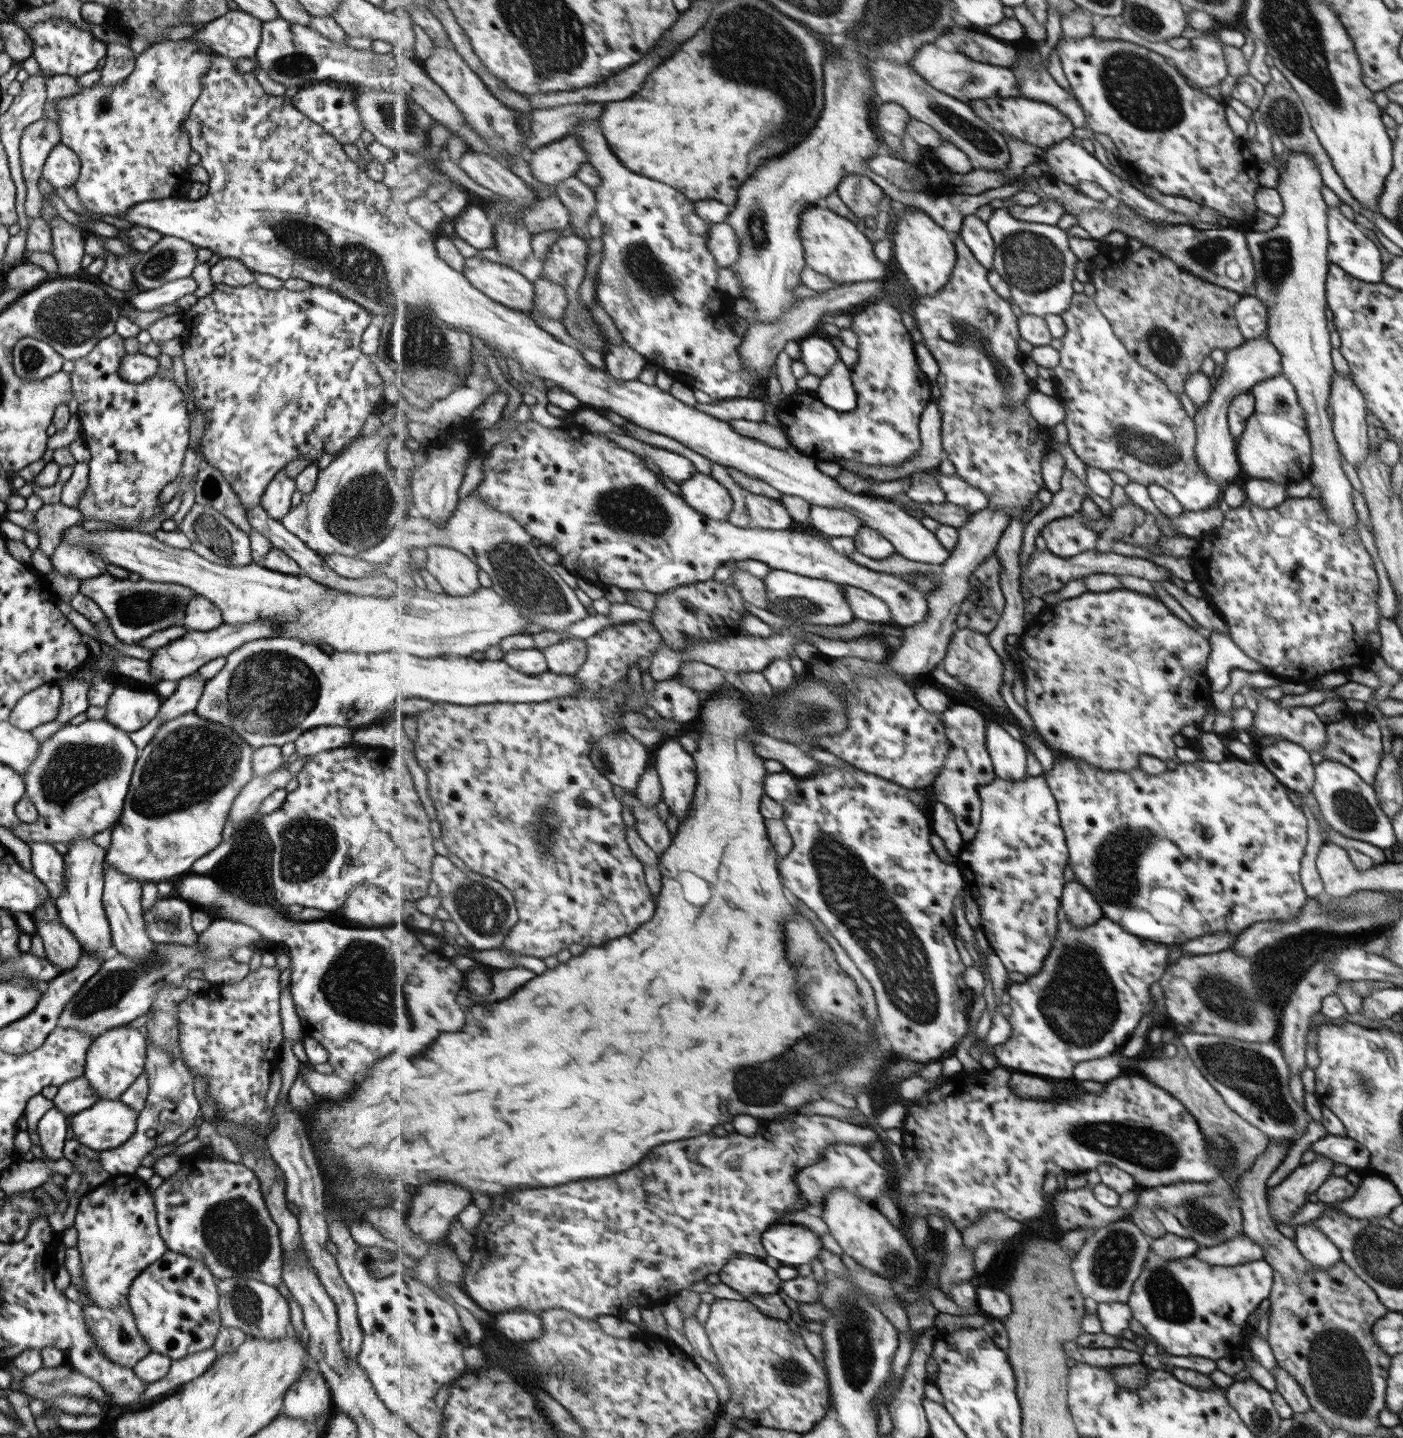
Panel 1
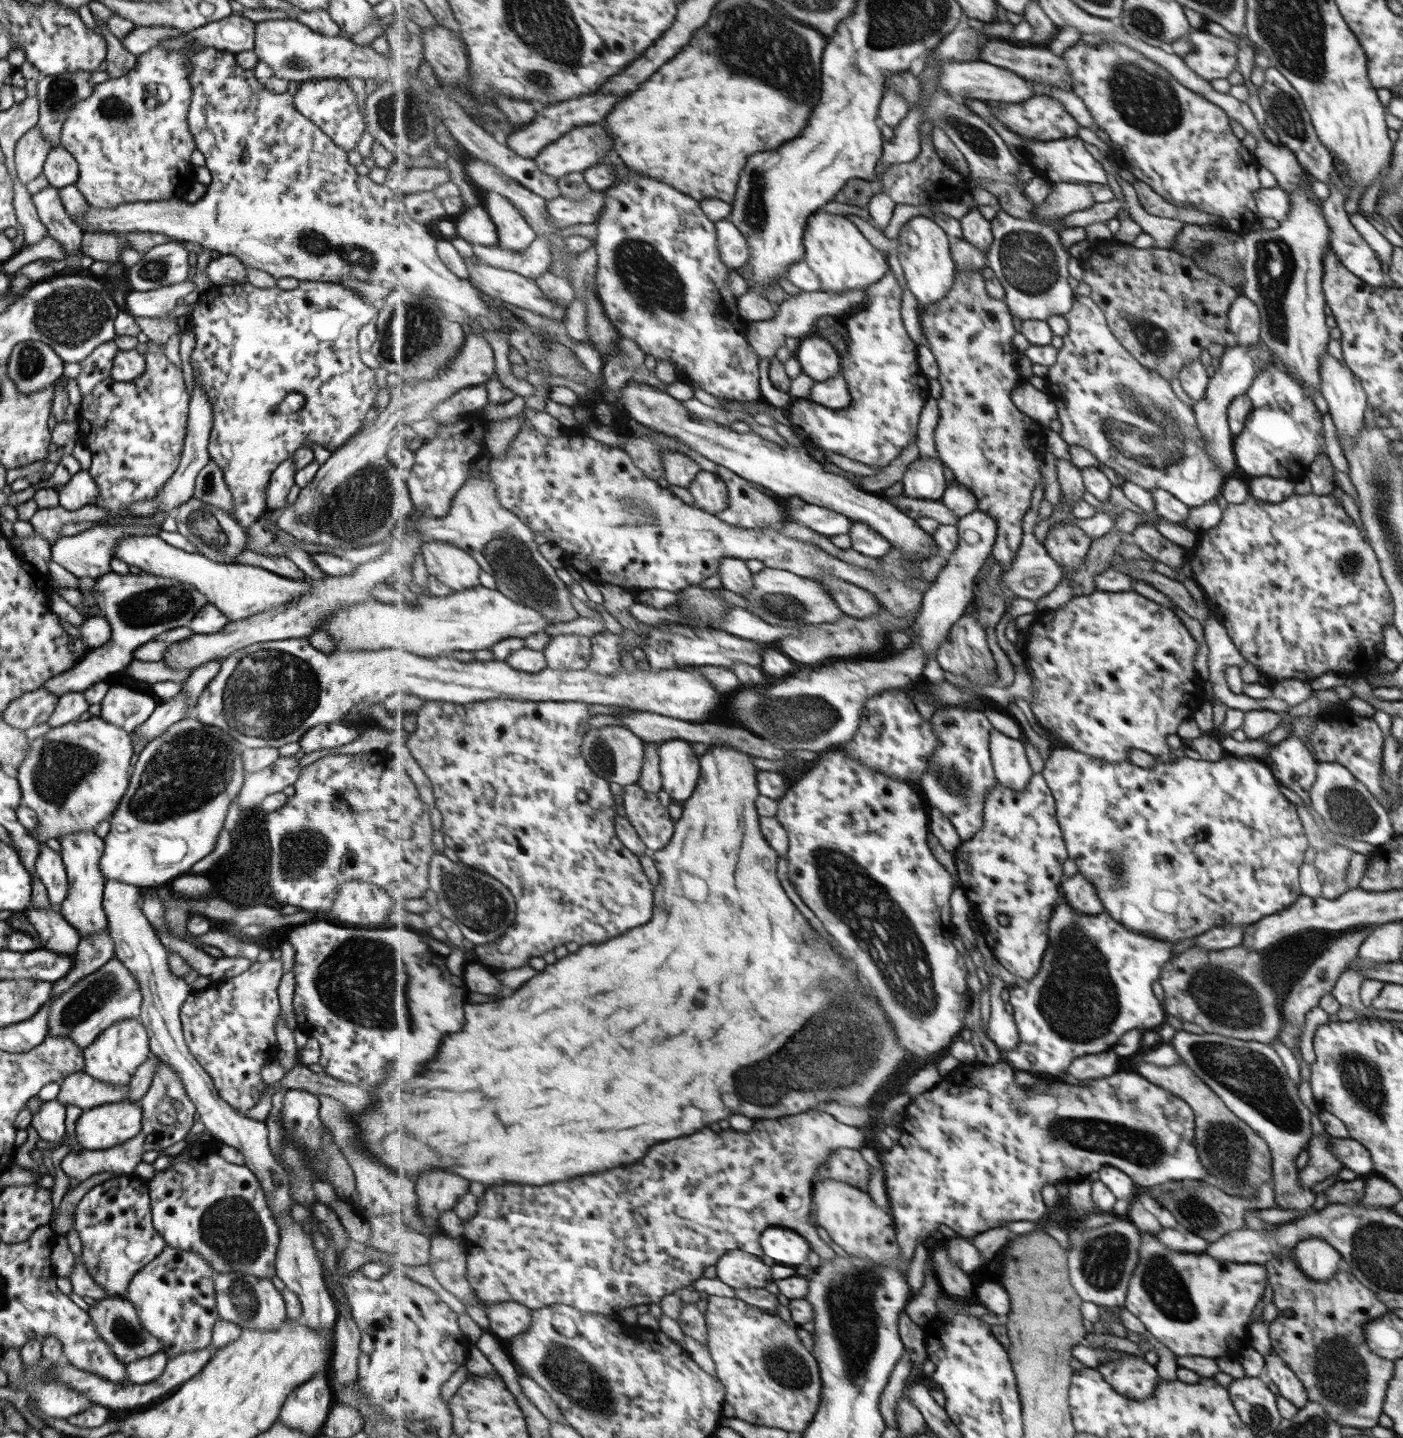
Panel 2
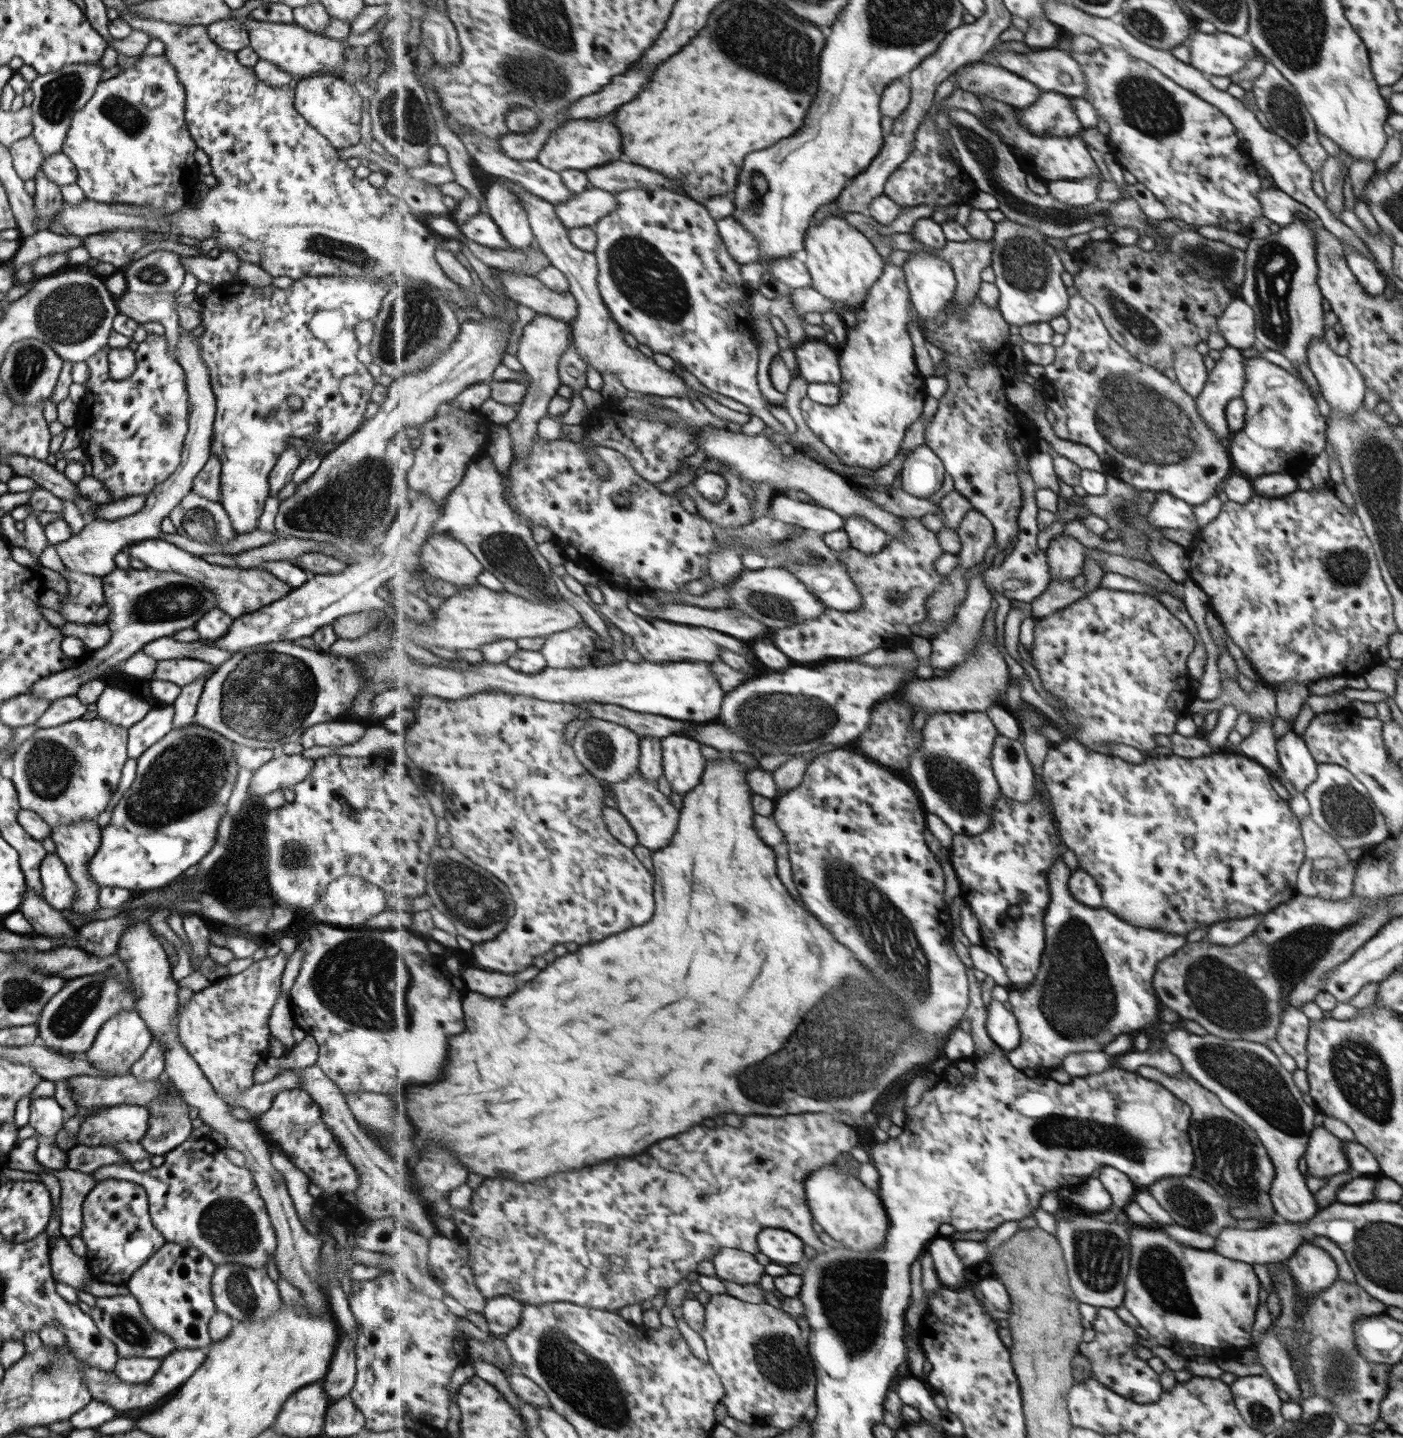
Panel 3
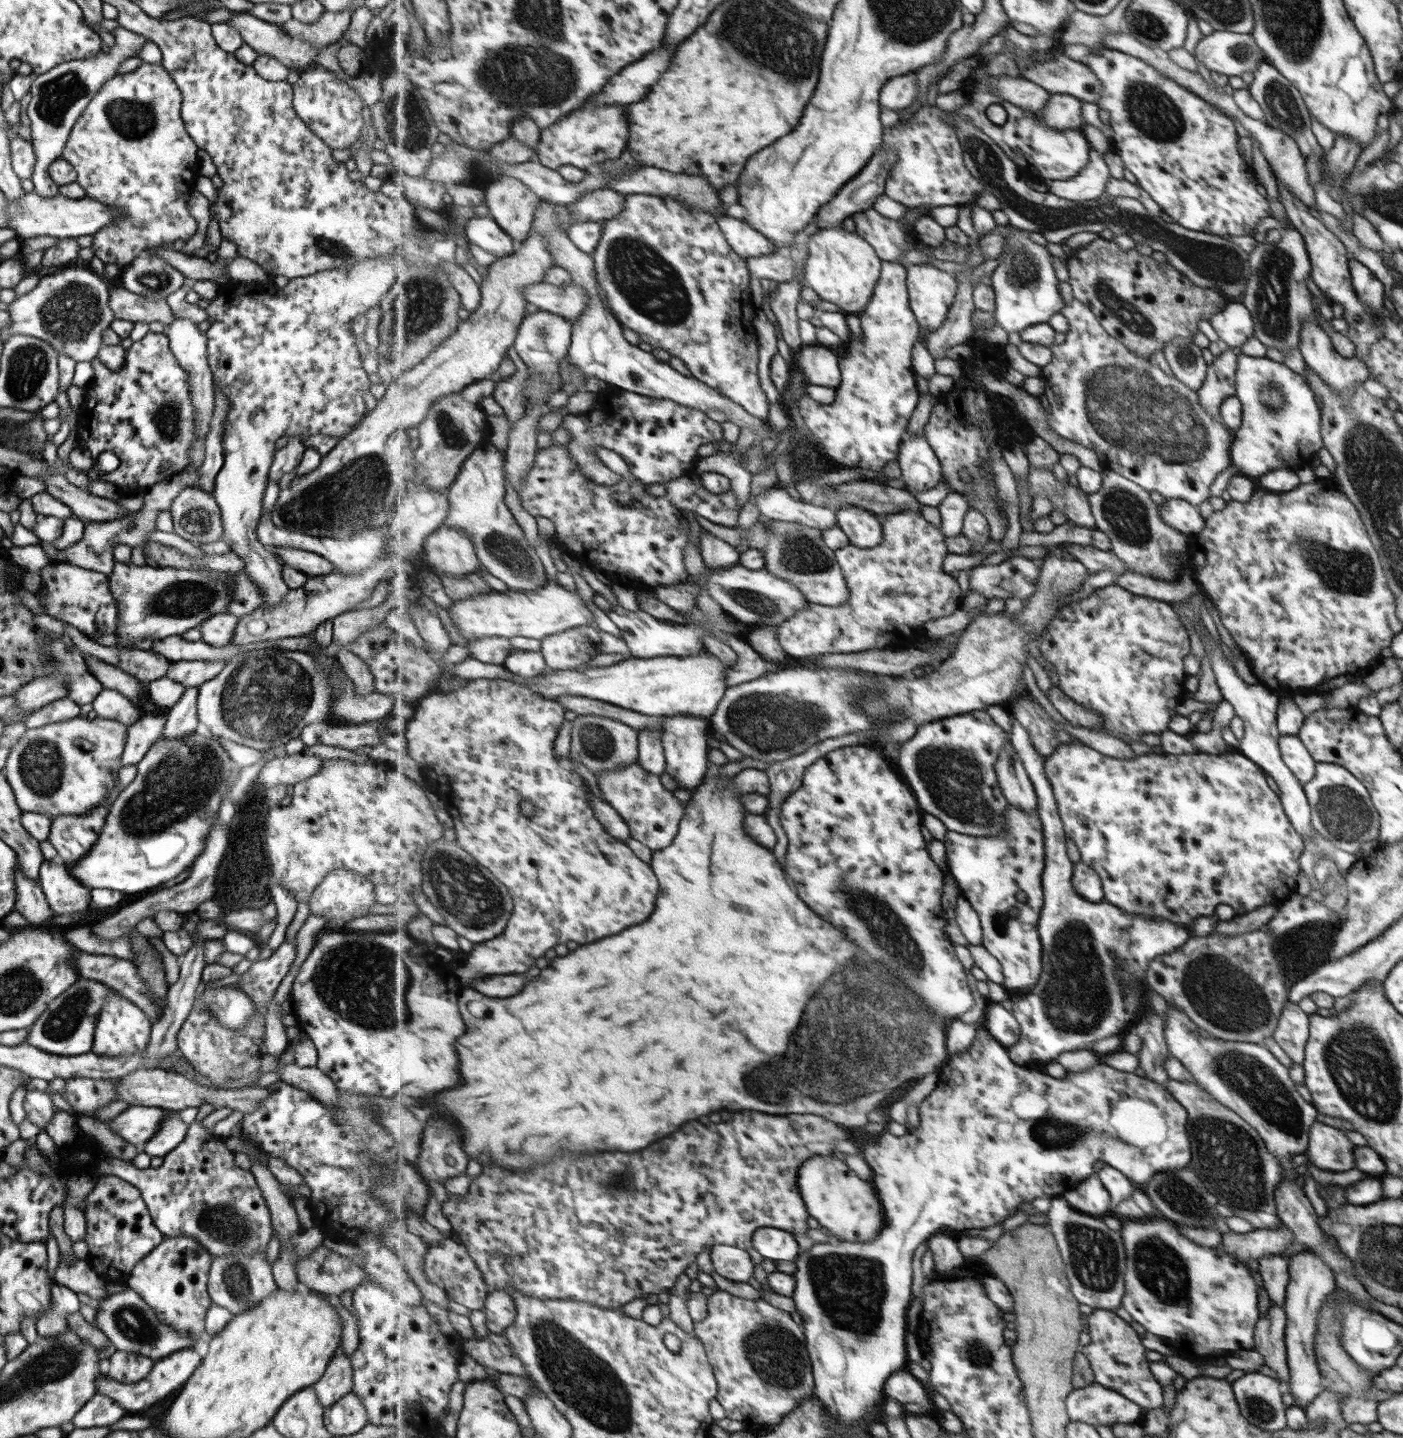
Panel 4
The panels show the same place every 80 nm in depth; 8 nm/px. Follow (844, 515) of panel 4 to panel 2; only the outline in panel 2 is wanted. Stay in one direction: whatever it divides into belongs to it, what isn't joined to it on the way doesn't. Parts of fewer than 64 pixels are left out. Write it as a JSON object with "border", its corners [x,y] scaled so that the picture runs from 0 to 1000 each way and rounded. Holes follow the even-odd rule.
{"border":[[[609,362],[605,373],[607,376],[607,381],[617,387],[627,389],[635,383],[635,377],[618,364]]]}

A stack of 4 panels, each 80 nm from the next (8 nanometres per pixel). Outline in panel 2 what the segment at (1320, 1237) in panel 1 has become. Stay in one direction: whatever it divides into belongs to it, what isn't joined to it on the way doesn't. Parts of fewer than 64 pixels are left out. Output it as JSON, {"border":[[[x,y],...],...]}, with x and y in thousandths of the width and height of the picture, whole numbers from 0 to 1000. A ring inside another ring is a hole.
{"border":[[[933,860],[923,865],[921,873],[929,887],[937,892],[946,892],[957,879],[953,869],[939,860]]]}

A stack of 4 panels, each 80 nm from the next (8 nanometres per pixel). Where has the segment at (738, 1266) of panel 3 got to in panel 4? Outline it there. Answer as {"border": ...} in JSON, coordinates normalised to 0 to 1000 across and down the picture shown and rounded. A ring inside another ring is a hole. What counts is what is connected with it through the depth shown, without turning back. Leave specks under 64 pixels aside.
{"border":[[[520,865],[508,866],[506,871],[509,883],[514,887],[523,892],[534,892],[538,886],[538,878],[532,869]]]}

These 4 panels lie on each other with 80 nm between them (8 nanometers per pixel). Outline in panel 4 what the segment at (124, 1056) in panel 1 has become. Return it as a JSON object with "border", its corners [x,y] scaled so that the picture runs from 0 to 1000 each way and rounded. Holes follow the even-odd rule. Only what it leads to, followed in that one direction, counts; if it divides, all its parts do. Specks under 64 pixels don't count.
{"border":[[[81,689],[76,693],[68,710],[64,732],[71,734],[95,734],[102,731],[106,724],[108,711],[93,696]]]}

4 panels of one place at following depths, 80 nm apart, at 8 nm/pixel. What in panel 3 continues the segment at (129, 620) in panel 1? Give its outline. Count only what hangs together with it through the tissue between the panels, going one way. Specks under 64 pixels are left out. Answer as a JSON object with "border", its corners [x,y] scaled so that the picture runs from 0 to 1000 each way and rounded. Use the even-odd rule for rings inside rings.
{"border":[[[82,394],[78,399],[71,401],[71,403],[72,405],[73,405],[73,417],[75,417],[75,421],[77,422],[76,435],[78,438],[78,444],[75,447],[75,449],[62,454],[56,460],[55,465],[46,465],[24,474],[19,481],[21,483],[36,487],[36,488],[53,483],[60,474],[67,471],[72,472],[77,469],[78,467],[85,466],[85,462],[91,458],[96,455],[96,453],[100,452],[105,446],[122,442],[130,437],[136,437],[138,433],[141,432],[145,427],[153,423],[153,415],[152,415],[152,412],[149,410],[146,410],[143,405],[140,405],[140,403],[125,398],[114,398],[106,395],[95,396],[93,395],[85,396]]]}

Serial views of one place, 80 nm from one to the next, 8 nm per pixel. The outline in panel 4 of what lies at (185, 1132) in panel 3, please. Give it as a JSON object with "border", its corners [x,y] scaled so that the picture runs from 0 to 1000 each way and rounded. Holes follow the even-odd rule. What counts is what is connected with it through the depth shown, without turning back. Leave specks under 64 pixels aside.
{"border":[[[117,771],[117,773],[118,773],[118,775],[115,777],[115,780],[113,782],[110,790],[108,790],[108,793],[103,796],[101,800],[107,805],[117,805],[132,791],[134,782],[129,780],[128,773]]]}

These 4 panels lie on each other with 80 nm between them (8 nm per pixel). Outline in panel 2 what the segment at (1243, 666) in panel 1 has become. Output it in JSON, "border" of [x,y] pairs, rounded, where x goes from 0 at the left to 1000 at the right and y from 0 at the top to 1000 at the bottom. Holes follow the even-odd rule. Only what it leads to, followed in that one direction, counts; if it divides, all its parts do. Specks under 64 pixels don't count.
{"border":[[[864,426],[861,430],[857,434],[857,438],[858,439],[858,445],[859,448],[861,451],[860,455],[860,466],[861,466],[861,473],[862,473],[862,476],[864,477],[864,483],[866,484],[866,490],[870,490],[870,491],[873,491],[874,492],[882,493],[884,494],[892,494],[897,493],[904,493],[912,497],[914,499],[914,495],[916,495],[918,493],[918,490],[914,488],[912,485],[907,485],[907,484],[899,485],[899,486],[893,486],[888,484],[886,482],[880,483],[875,478],[875,476],[873,475],[873,469],[872,466],[875,463],[881,463],[885,464],[887,459],[886,456],[885,456],[884,453],[880,451],[880,447],[877,446],[877,444],[874,442],[874,438],[871,436],[870,433],[870,430],[866,428]]]}

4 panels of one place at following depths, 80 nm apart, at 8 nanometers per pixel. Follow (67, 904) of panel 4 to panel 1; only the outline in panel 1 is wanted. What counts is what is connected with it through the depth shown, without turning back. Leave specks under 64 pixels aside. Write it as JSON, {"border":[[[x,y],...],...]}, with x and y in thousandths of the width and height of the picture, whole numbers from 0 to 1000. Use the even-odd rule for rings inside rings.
{"border":[[[21,586],[20,589],[23,607],[33,617],[36,626],[39,626],[45,618],[44,594],[35,586]]]}

